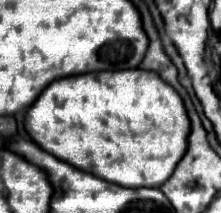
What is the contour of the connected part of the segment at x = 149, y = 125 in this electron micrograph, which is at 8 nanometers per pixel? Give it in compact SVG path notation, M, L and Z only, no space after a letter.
M142 68L114 70L114 72L90 72L80 76L68 76L52 82L36 102L24 114L24 128L28 136L44 148L44 152L60 158L62 162L90 172L108 182L116 182L126 188L160 186L172 176L180 156L184 156L184 136L188 136L190 120L176 90L160 80L156 72Z

